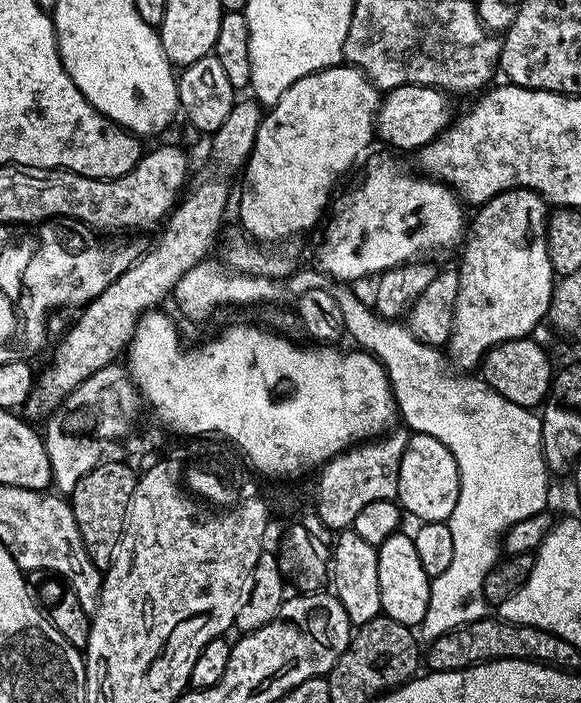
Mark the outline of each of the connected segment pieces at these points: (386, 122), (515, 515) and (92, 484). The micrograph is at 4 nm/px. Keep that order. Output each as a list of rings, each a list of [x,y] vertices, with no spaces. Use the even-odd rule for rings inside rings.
[[[403,84],[387,89],[383,93],[380,110],[376,113],[375,135],[380,136],[392,148],[415,153],[426,147],[430,141],[440,136],[452,124],[452,104],[447,95],[438,88],[427,88],[421,84]]]
[[[344,282],[333,283],[330,288],[342,310],[345,333],[356,339],[357,349],[371,352],[387,369],[399,419],[401,416],[413,433],[430,435],[448,447],[460,471],[457,501],[454,502],[453,513],[446,521],[453,539],[453,557],[442,574],[431,577],[430,606],[426,606],[426,618],[422,618],[418,625],[419,639],[431,642],[450,630],[485,619],[484,579],[488,570],[496,565],[496,548],[498,552],[504,533],[514,522],[522,522],[545,511],[544,499],[548,496],[550,473],[544,465],[542,454],[542,426],[539,415],[533,409],[518,406],[518,402],[510,402],[510,398],[498,394],[479,375],[461,374],[453,370],[447,355],[437,345],[422,342],[403,323],[384,319],[371,303],[363,304],[348,288],[351,287]]]
[[[111,460],[94,466],[94,470],[82,477],[70,493],[74,522],[78,522],[78,534],[82,534],[88,556],[101,570],[107,568],[114,554],[114,546],[118,546],[118,538],[126,522],[126,510],[130,506],[130,494],[134,494],[137,479],[137,469],[132,469],[128,462]]]

